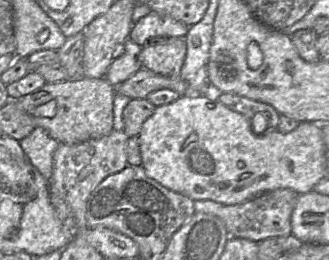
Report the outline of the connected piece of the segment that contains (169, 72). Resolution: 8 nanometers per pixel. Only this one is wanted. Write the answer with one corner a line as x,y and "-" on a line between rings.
154,37
149,41
157,42
143,46
140,53
142,68
165,77
180,76
187,50
185,37

